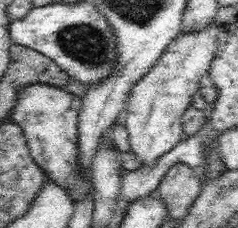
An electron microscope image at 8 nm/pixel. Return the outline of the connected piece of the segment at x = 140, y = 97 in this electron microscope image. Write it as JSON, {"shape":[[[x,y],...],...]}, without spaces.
{"shape":[[[212,22],[198,33],[182,33],[164,51],[158,63],[130,90],[122,121],[129,133],[132,155],[143,166],[152,164],[182,141],[183,114],[200,88],[202,77],[209,74],[218,46],[220,26]]]}

